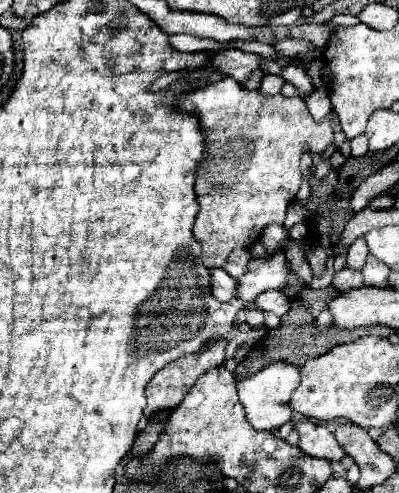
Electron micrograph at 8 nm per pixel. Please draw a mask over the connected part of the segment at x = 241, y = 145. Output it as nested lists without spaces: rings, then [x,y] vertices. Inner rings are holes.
[[[234,78],[188,92],[176,108],[204,114],[204,154],[194,184],[200,210],[192,234],[202,246],[204,266],[222,268],[236,246],[248,248],[268,224],[284,222],[286,208],[302,182],[300,156],[306,148],[312,156],[326,150],[334,140],[332,124],[330,118],[314,122],[300,96],[264,98],[260,90],[246,90]]]

